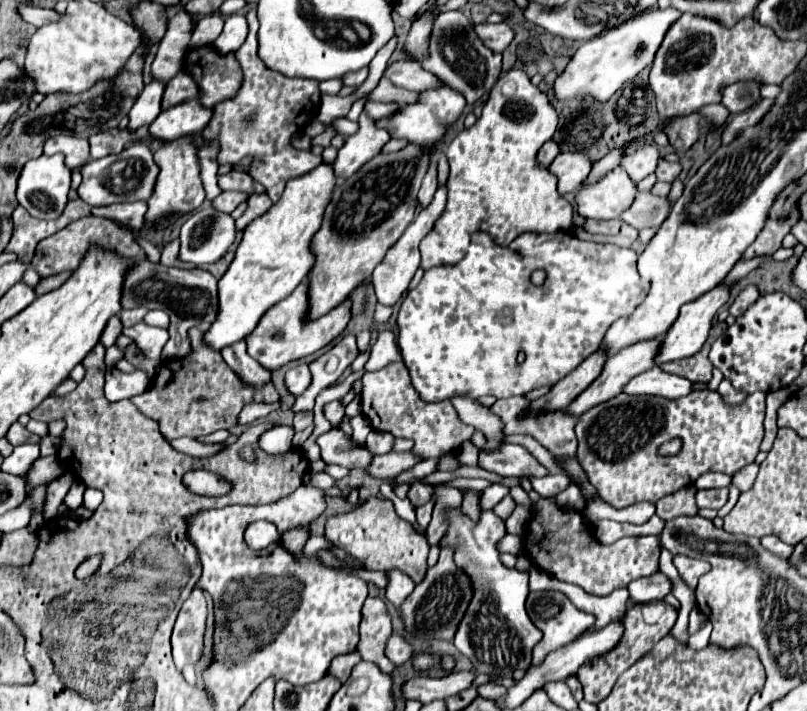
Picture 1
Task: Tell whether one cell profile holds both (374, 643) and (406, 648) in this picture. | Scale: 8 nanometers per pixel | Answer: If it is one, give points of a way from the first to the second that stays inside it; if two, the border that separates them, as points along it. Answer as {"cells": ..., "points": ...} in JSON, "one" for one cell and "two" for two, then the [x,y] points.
{"cells":"two","points":[[393,632],[386,641],[386,646],[384,647],[384,655],[386,655],[386,657],[394,664],[395,668]]}

